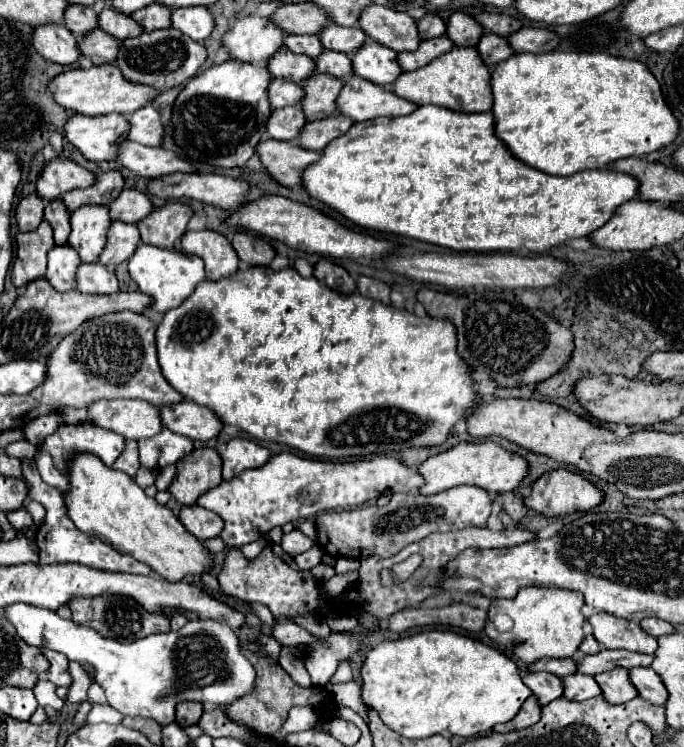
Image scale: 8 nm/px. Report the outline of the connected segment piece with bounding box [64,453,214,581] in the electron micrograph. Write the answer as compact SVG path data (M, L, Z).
M80 453L70 463L68 479L70 493L64 495L68 517L86 535L98 537L120 553L132 555L134 559L150 565L160 577L170 581L182 581L188 575L202 575L212 571L214 555L206 549L206 545L194 539L194 535L182 527L182 523L166 505L146 497L146 493L130 475L106 467L94 455Z

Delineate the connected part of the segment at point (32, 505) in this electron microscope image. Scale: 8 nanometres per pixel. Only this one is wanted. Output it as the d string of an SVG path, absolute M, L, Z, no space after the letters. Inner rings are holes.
M28 501L28 505L24 507L30 515L32 515L32 519L34 519L34 525L40 525L42 521L44 521L46 516L46 511L38 501Z

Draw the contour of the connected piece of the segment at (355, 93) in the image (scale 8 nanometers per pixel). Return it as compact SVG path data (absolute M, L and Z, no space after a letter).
M352 75L338 99L336 99L336 109L358 121L370 121L376 117L400 117L400 115L408 115L416 109L414 103L396 97L394 93L386 91L380 85L368 83L366 79L360 79L356 75Z

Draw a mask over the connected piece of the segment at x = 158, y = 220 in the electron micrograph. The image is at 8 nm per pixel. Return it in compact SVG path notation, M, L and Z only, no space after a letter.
M168 201L164 207L154 209L148 217L138 223L142 243L172 249L184 235L186 223L192 217L192 209L184 203Z

